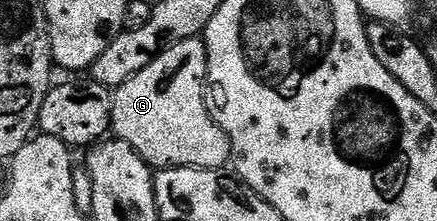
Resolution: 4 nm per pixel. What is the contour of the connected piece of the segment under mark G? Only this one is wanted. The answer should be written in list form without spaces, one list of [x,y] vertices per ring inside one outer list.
[[[203,37],[173,42],[155,55],[152,62],[142,68],[142,72],[115,87],[112,96],[111,133],[130,144],[130,148],[134,148],[134,152],[142,155],[144,161],[153,168],[189,166],[203,170],[224,170],[232,162],[232,145],[226,132],[222,132],[222,128],[208,111],[207,80],[208,53]]]

